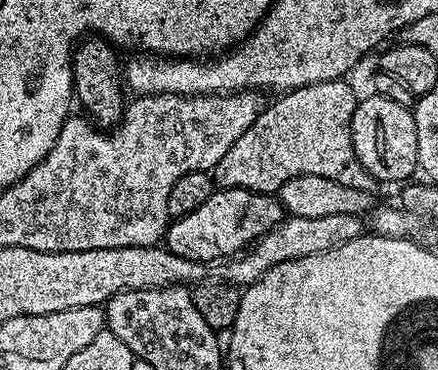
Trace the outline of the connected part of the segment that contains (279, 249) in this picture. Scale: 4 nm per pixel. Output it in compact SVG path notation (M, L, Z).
M357 214L352 215L321 215L318 219L302 219L291 215L285 216L266 235L262 235L255 243L248 246L243 253L221 260L211 266L211 276L217 281L224 281L228 285L247 287L252 285L266 271L278 267L278 263L286 263L290 259L302 259L306 255L318 255L322 251L330 251L339 245L350 243L354 239L365 236L364 225Z

